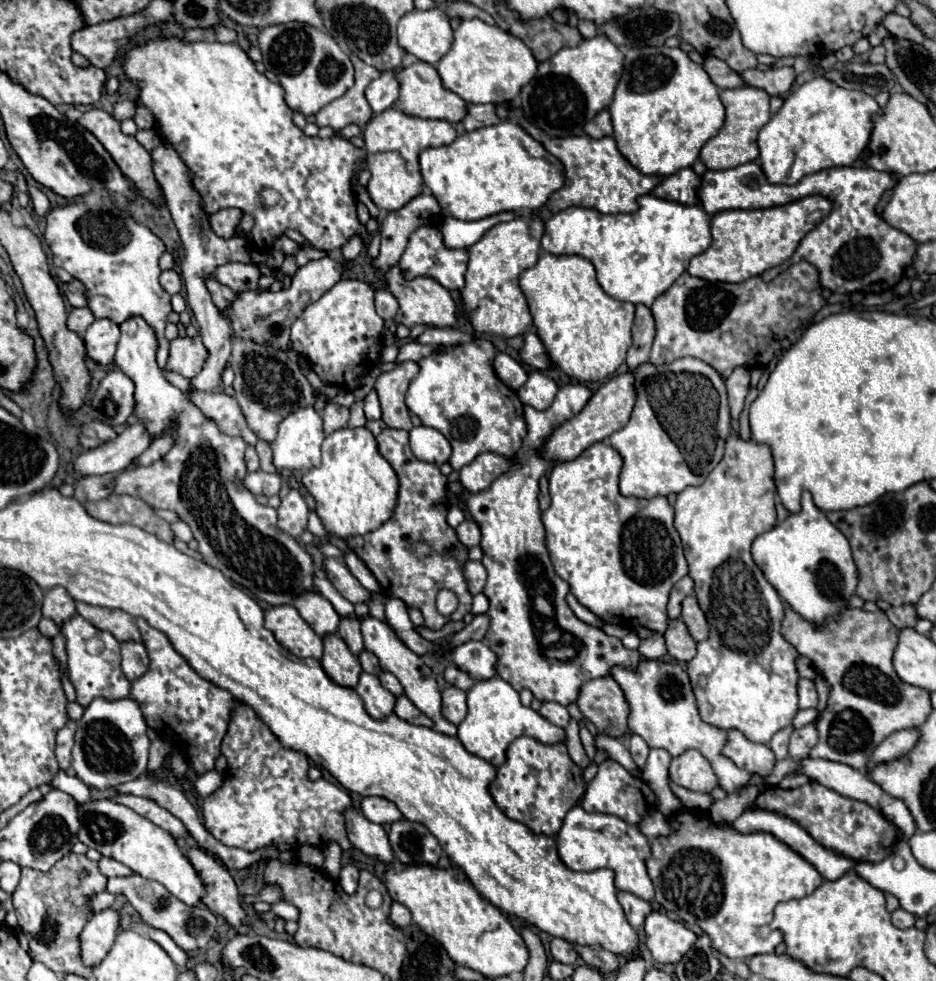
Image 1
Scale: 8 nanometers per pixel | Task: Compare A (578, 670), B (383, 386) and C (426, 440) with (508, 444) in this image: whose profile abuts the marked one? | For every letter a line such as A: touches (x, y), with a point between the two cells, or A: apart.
A: touches (526, 431)
B: touches (408, 386)
C: touches (443, 436)

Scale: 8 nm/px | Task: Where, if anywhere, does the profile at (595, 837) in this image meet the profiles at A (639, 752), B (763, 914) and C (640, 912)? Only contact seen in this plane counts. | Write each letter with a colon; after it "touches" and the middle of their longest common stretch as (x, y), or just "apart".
A: apart
B: touches (648, 874)
C: touches (635, 896)

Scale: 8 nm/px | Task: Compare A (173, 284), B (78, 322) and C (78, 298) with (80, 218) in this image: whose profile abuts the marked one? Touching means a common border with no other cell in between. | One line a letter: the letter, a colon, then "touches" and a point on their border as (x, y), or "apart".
A: touches (161, 284)
B: touches (91, 311)
C: touches (84, 287)

